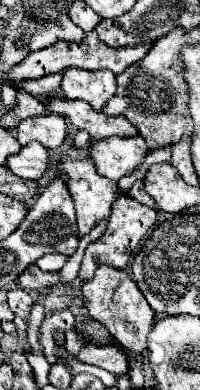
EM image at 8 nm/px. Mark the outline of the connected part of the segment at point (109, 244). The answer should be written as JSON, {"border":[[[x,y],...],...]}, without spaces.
{"border":[[[127,195],[119,197],[117,203],[113,203],[113,211],[111,211],[111,217],[107,221],[105,233],[97,241],[89,243],[89,247],[85,249],[85,257],[83,257],[83,263],[81,263],[79,277],[83,281],[89,281],[93,277],[95,269],[103,263],[111,265],[111,267],[117,267],[117,269],[125,269],[127,263],[129,263],[129,257],[135,251],[135,247],[147,235],[147,231],[155,225],[155,221],[157,221],[157,211],[155,209],[135,201],[133,197],[127,197]]]}

